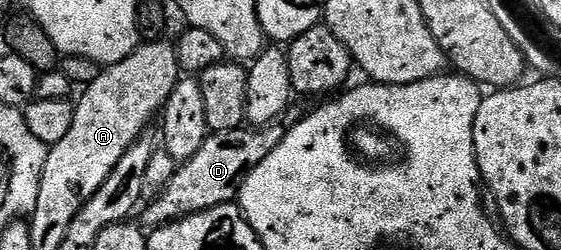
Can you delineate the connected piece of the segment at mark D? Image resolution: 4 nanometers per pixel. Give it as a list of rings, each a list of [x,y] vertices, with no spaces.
[[[276,121],[258,129],[242,126],[235,131],[208,134],[205,145],[201,145],[198,153],[180,166],[167,188],[142,208],[142,226],[147,229],[163,227],[166,223],[176,223],[187,215],[196,215],[205,209],[232,202],[249,173],[253,173],[253,169],[257,169],[257,165],[261,165],[261,161],[265,161],[265,157],[269,157],[269,153],[273,153],[277,145],[281,145],[288,132],[288,128],[281,124],[282,122]]]

